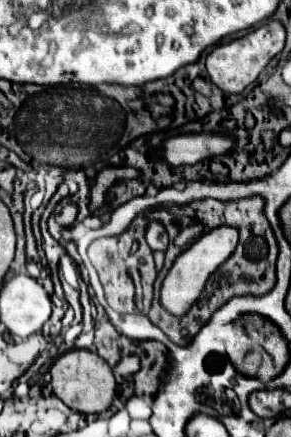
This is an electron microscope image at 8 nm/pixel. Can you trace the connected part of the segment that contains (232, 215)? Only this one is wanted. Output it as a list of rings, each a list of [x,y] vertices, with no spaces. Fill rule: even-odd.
[[[250,197],[236,203],[224,203],[220,223],[234,225],[240,235],[266,235],[266,217],[262,215],[262,199]]]

